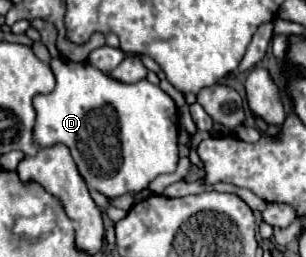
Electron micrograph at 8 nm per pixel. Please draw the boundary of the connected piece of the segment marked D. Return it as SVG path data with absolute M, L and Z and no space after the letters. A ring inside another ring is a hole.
M58 56L50 60L50 68L56 76L56 88L50 94L38 94L32 100L36 110L32 140L36 146L50 148L56 144L64 144L70 150L74 164L78 166L78 172L88 184L88 188L102 192L110 200L122 194L136 194L142 188L148 188L148 184L156 176L170 174L176 170L180 128L178 108L176 102L160 86L154 86L148 80L124 84L92 68L86 62L76 64Z

